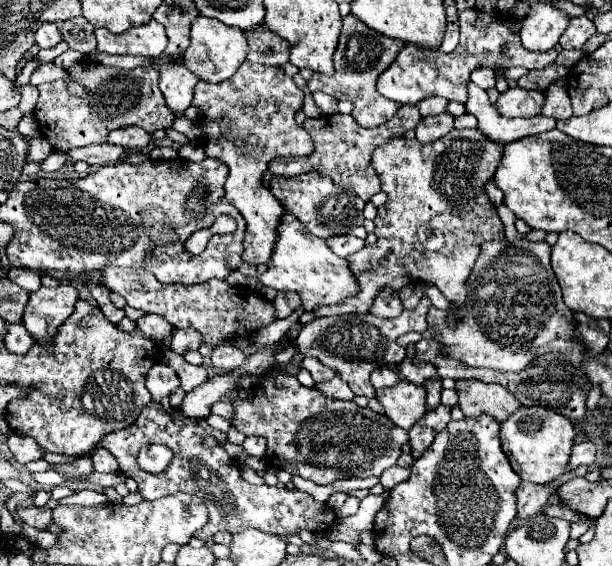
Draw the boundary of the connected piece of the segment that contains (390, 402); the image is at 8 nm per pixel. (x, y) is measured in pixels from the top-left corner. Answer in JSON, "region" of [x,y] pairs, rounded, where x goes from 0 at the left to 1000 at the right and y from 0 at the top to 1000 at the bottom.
{"region":[[[667,671],[614,689],[614,707],[627,717],[627,731],[660,760],[670,760],[696,731],[696,686]]]}

